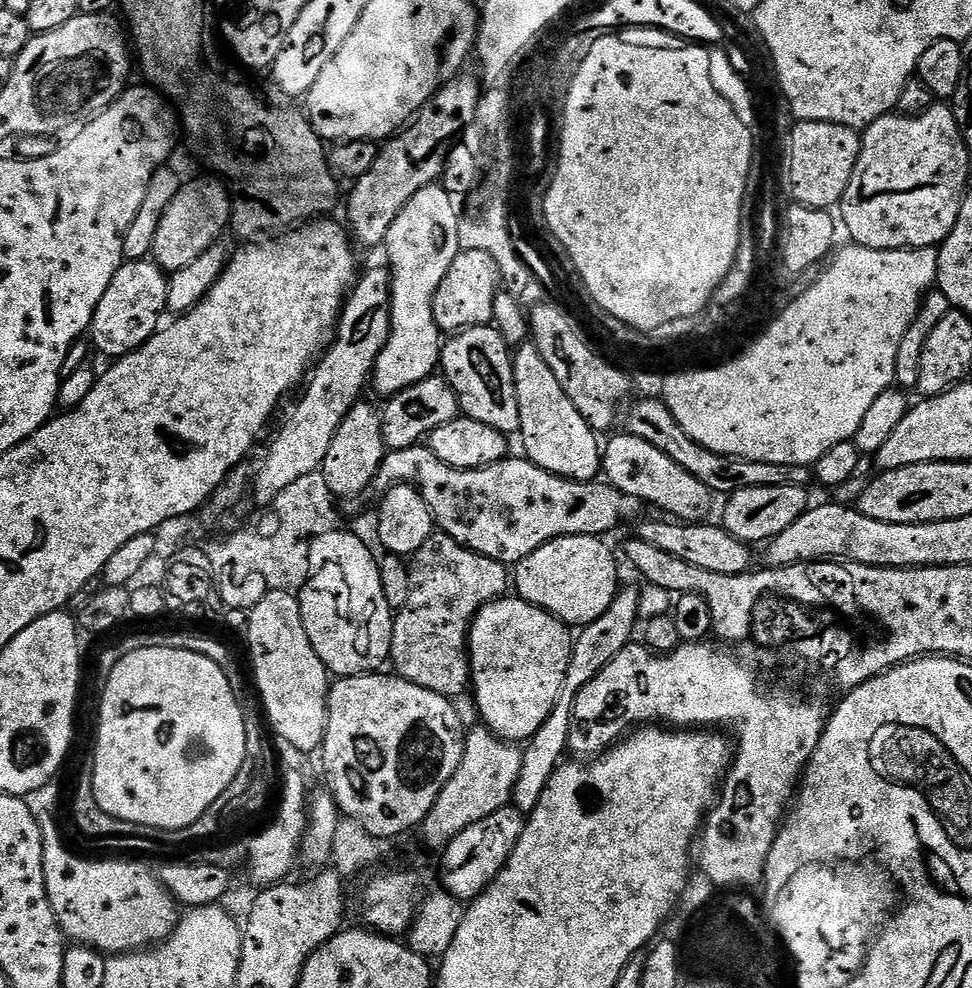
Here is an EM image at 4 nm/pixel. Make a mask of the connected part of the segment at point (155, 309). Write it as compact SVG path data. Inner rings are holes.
M143 259L121 264L110 286L106 286L106 294L102 294L102 302L98 302L98 310L94 310L90 329L94 348L96 343L102 355L119 358L151 340L161 327L160 315L166 312L168 287L169 277L154 262Z

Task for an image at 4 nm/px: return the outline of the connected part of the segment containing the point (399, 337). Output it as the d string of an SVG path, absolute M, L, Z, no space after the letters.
M435 182L418 190L390 226L386 249L392 255L392 330L382 354L376 359L376 367L370 377L371 387L376 387L384 398L391 398L397 392L414 387L440 368L442 333L434 322L434 298L438 294L438 286L442 286L442 278L446 278L450 266L454 266L454 258L462 251L462 221L460 222L460 212L456 209L456 204L454 197Z

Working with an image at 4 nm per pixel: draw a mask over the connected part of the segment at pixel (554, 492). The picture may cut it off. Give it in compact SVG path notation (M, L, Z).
M428 446L391 450L380 463L374 488L375 491L378 490L377 493L383 494L398 484L412 485L425 500L439 531L486 558L501 560L506 566L524 560L534 554L534 550L538 550L546 542L558 539L559 536L600 538L605 535L603 532L614 531L620 520L639 521L645 515L643 512L646 511L646 505L643 500L630 494L622 494L610 483L567 480L542 470L527 458L512 459L505 458L484 468L456 469L440 461Z

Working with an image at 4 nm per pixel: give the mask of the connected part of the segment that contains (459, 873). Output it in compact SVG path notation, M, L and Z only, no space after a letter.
M509 806L490 814L490 818L482 818L482 822L474 822L474 826L466 826L466 830L462 830L462 834L455 836L443 849L443 891L458 897L461 902L476 900L506 866L514 846L518 846L518 838L522 838L525 823L525 813L515 806Z

